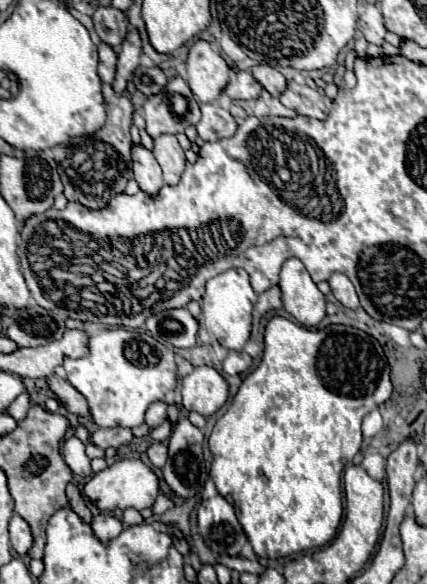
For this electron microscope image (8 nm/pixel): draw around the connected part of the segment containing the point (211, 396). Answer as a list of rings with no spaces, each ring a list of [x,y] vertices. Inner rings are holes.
[[[201,365],[183,377],[181,395],[187,411],[197,411],[203,417],[211,417],[229,399],[229,385],[213,367]]]

